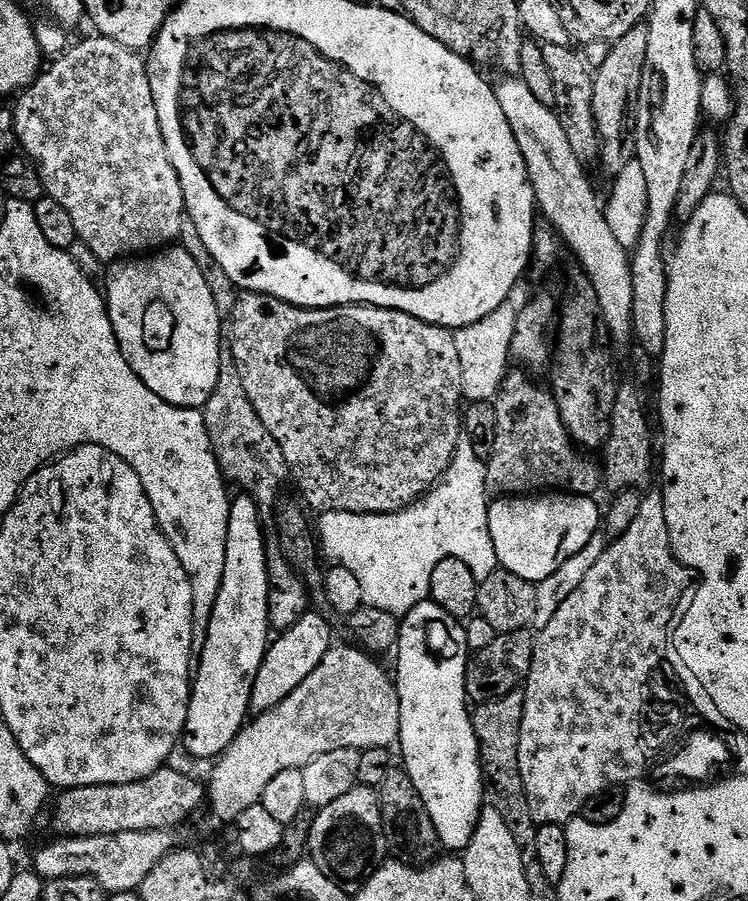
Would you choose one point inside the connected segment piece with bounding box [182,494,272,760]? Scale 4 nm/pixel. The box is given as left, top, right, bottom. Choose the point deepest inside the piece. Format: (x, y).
(237, 640)

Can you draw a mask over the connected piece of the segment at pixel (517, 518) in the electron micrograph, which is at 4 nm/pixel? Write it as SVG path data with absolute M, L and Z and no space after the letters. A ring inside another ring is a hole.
M536 494L531 498L496 498L488 505L490 538L494 542L496 563L501 569L525 582L539 582L550 578L570 558L581 555L584 548L602 528L602 508L590 496L571 494Z

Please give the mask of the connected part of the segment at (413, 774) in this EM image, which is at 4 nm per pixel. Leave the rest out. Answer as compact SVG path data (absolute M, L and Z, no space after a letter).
M431 598L423 600L402 618L400 642L394 656L397 656L394 683L400 699L398 749L400 748L401 754L404 755L402 767L414 782L422 802L426 802L430 822L434 822L434 830L438 830L441 845L447 851L448 848L452 851L449 853L463 853L472 840L481 811L486 804L486 781L480 765L480 743L474 734L466 690L470 659L467 630L457 617L442 610L442 606L435 604Z

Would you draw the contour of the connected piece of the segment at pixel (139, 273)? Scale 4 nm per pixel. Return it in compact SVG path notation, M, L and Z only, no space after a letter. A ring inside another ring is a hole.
M168 246L139 258L121 258L107 270L108 281L102 284L106 293L108 317L118 346L136 377L158 398L179 408L203 409L212 391L222 379L220 372L220 320L222 313L198 270L198 262L183 246Z

